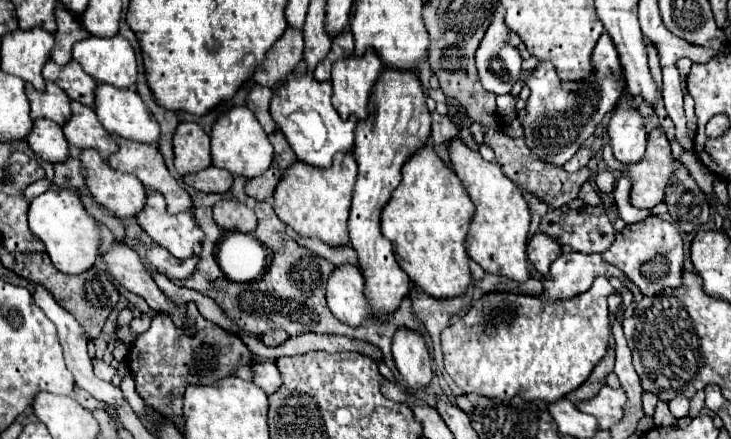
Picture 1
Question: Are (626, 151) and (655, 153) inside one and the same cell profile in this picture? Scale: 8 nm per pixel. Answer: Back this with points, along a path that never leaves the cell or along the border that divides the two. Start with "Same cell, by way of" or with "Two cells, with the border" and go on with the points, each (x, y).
Two cells, with the border (609, 143), (618, 162), (627, 165), (635, 164), (636, 162), (641, 162), (645, 156), (647, 135)

